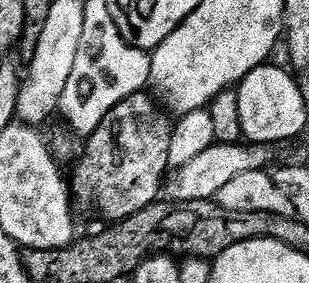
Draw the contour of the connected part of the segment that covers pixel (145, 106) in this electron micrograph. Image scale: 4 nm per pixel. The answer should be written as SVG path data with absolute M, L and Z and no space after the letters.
M151 94L126 97L106 113L95 133L87 136L88 144L83 144L82 154L75 160L72 179L70 175L71 194L108 219L104 221L128 219L157 202L170 171L173 126L173 120Z

